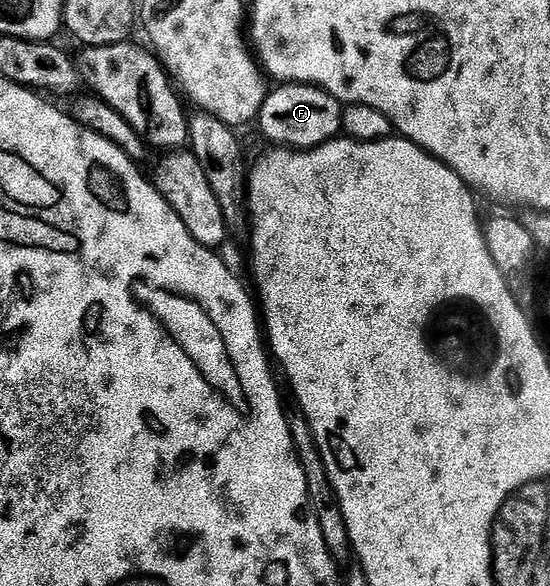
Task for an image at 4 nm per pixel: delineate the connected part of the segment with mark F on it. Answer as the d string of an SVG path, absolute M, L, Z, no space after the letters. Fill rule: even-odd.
M289 83L269 90L258 120L261 133L280 149L320 147L337 138L343 125L344 113L340 100L318 87L309 87L302 83Z

